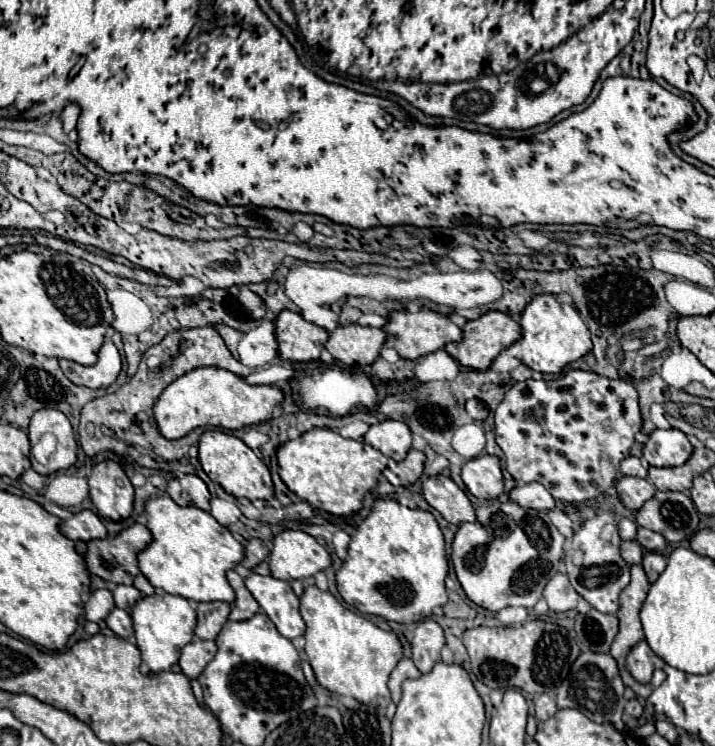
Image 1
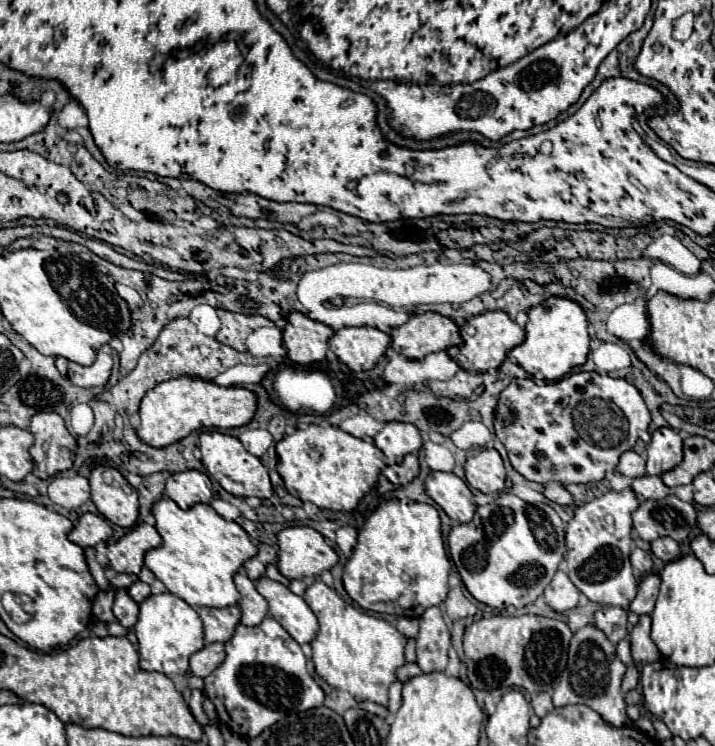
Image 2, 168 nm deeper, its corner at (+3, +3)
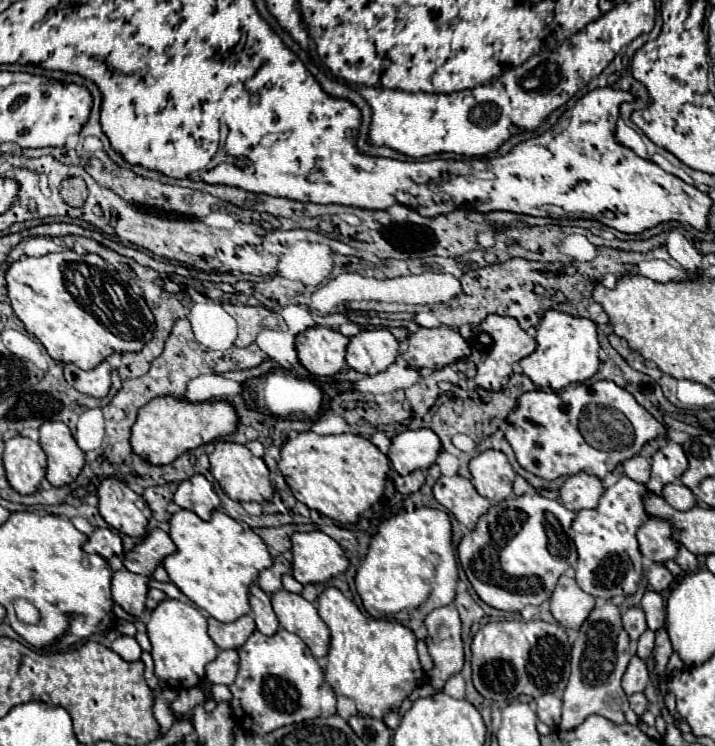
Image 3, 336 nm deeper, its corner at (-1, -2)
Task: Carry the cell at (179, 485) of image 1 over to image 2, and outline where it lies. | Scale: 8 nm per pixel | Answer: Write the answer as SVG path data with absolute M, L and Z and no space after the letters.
M184 470L184 472L172 474L166 482L164 492L182 510L188 510L198 502L208 504L212 500L212 484L208 476L198 470Z

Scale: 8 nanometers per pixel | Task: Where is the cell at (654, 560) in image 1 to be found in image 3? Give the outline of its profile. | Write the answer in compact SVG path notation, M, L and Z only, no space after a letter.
M648 589L640 601L640 607L646 615L646 623L648 623L648 629L656 631L664 625L664 617L666 617L666 611L664 611L664 601L660 597L660 593Z

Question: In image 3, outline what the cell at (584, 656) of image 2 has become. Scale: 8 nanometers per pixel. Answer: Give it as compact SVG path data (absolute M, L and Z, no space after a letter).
M612 603L596 607L586 623L578 631L578 639L572 645L572 673L562 697L562 721L560 729L574 729L588 715L596 713L612 723L638 725L638 715L628 705L628 695L624 693L620 681L630 661L630 639L622 629L620 609Z

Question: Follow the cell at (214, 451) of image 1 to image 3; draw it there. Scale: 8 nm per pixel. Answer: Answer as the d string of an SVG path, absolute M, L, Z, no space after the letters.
M218 441L210 453L210 473L220 483L222 491L234 501L268 501L274 495L274 487L268 475L268 467L260 457L254 457L248 447L228 441Z

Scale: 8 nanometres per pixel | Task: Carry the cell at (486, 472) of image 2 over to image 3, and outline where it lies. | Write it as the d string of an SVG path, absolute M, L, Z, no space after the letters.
M488 449L470 461L472 483L476 491L490 501L504 501L512 495L512 481L516 477L512 465L502 451Z

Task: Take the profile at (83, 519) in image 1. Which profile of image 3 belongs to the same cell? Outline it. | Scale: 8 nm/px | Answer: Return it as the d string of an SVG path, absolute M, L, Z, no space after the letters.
M96 527L94 533L88 537L88 541L82 545L86 553L96 553L104 559L110 559L112 555L122 557L123 543L118 531L110 527Z

